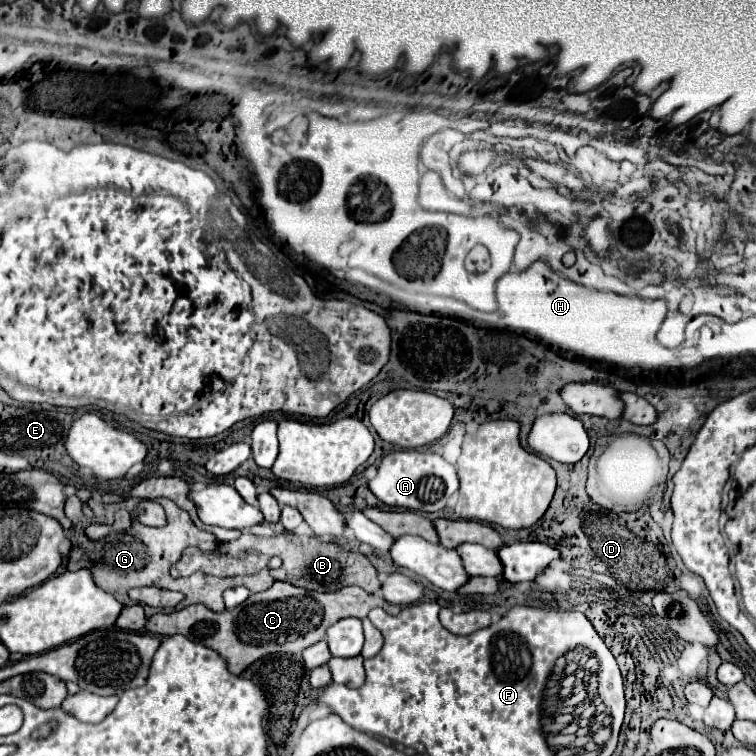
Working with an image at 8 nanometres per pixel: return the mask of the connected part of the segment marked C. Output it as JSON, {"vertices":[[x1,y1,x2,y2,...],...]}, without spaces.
{"vertices":[[275,581,271,589,263,593,253,593,243,605,235,609,225,609,215,613,205,605,189,605,173,613,157,613,145,617,141,605,123,607,123,613,117,619,117,627,125,631,147,631,153,635,185,635,187,639,207,645,223,655,229,663,229,671,241,675,255,661,271,653,303,653,307,647,325,639,327,629,345,617,365,619,367,613,375,607,385,609,391,615,397,615,401,607,387,603,383,597,371,595,359,587,343,587,335,593,317,593,289,585,287,581]]}

